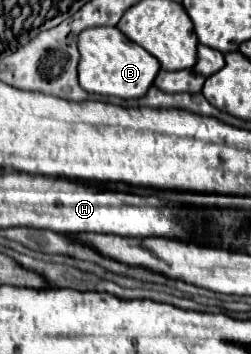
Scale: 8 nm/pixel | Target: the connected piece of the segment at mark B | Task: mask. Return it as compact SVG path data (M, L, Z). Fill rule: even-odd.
M90 27L82 31L78 35L78 51L78 79L88 93L120 99L138 99L144 97L160 71L160 63L144 47L126 39L118 27Z

